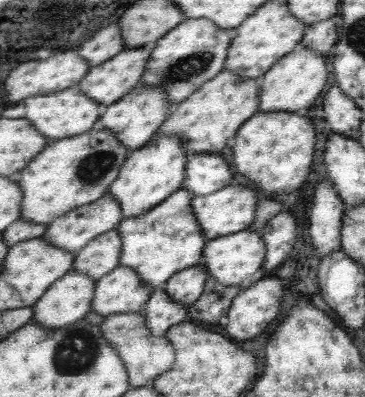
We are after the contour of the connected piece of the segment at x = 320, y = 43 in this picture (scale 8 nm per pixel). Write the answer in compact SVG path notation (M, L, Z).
M338 16L325 19L325 21L317 21L311 25L305 25L303 28L303 37L300 44L305 49L311 51L319 51L325 56L331 49L338 38Z

